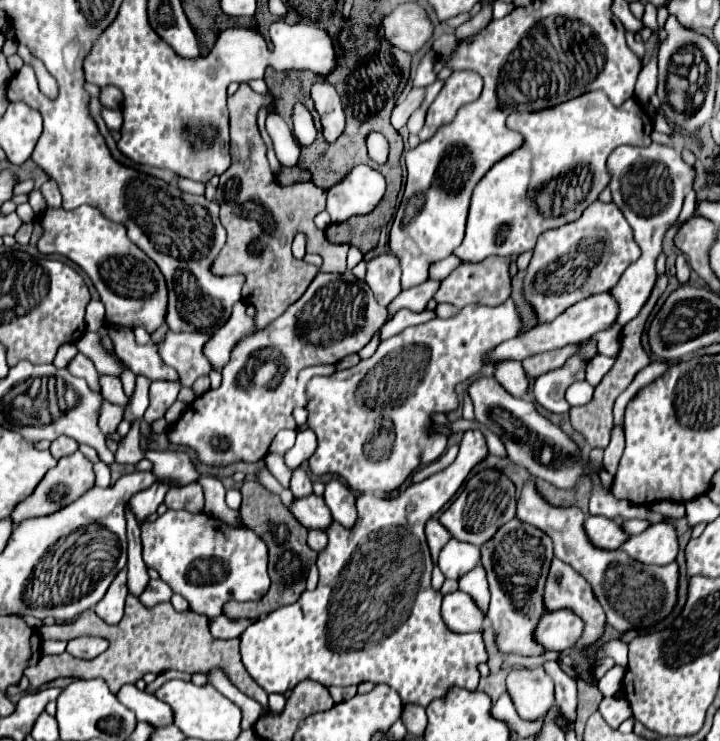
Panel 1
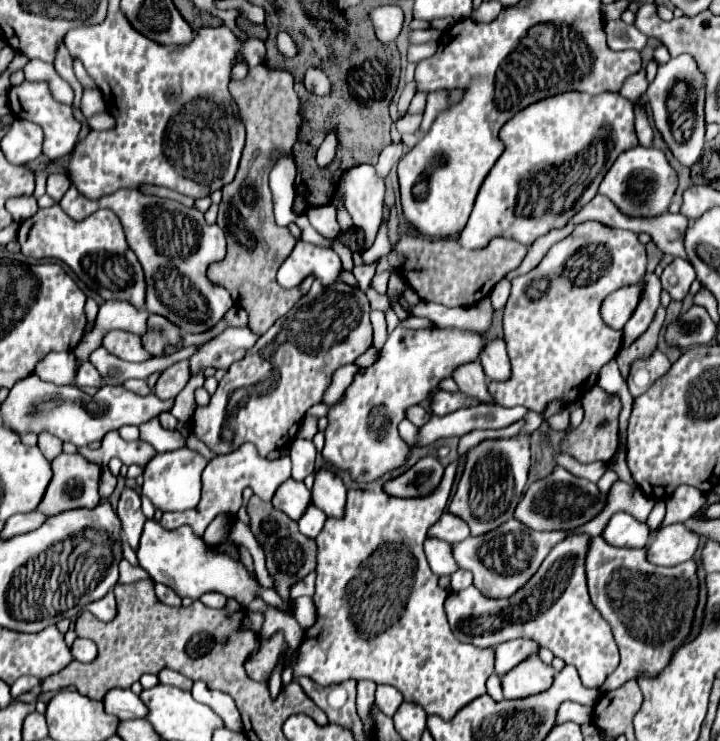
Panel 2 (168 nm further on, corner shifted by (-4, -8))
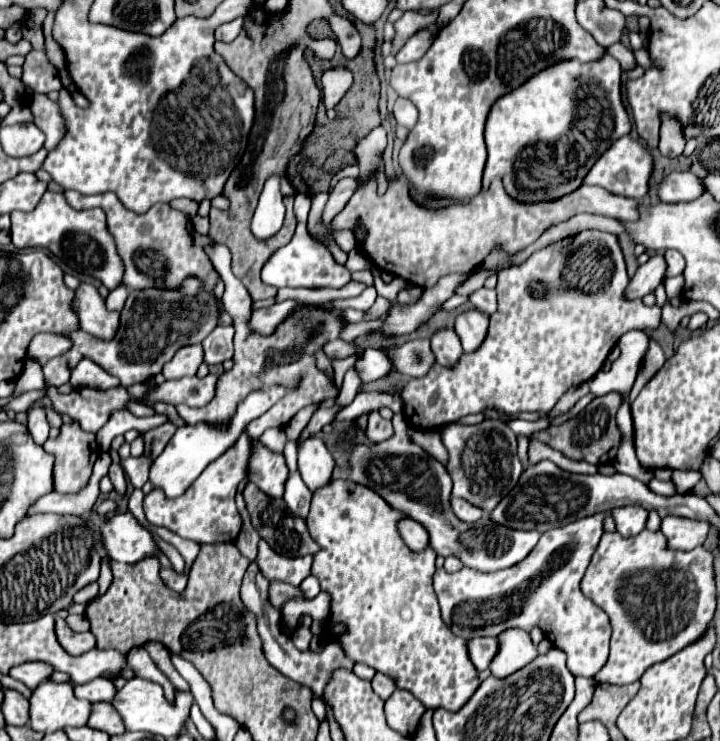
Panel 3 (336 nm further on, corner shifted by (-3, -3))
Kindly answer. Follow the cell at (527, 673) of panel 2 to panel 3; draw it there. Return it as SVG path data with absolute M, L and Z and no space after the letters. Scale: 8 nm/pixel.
M520 629L500 633L498 643L500 643L500 651L496 653L496 659L492 659L490 663L490 671L498 679L508 677L510 673L522 669L538 655L538 649L532 643L530 635Z

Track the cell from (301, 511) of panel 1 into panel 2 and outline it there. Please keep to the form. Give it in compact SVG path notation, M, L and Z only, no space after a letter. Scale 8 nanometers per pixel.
M293 478L281 484L281 488L273 498L273 506L285 512L291 520L299 520L311 504L313 504L311 492L305 488L303 482L295 482Z

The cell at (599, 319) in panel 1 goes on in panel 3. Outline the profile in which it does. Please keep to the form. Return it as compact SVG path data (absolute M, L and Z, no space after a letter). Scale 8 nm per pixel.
M656 253L648 259L648 263L640 265L636 275L632 277L628 289L626 289L626 297L628 299L640 299L648 293L654 293L654 289L662 283L664 279L664 271L666 271L666 259L664 255Z

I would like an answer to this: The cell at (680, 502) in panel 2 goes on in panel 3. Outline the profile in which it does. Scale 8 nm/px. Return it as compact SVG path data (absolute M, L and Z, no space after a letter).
M674 471L672 481L676 483L676 487L680 489L680 495L682 495L682 493L690 493L694 489L694 485L700 481L700 475L698 475L698 471Z

